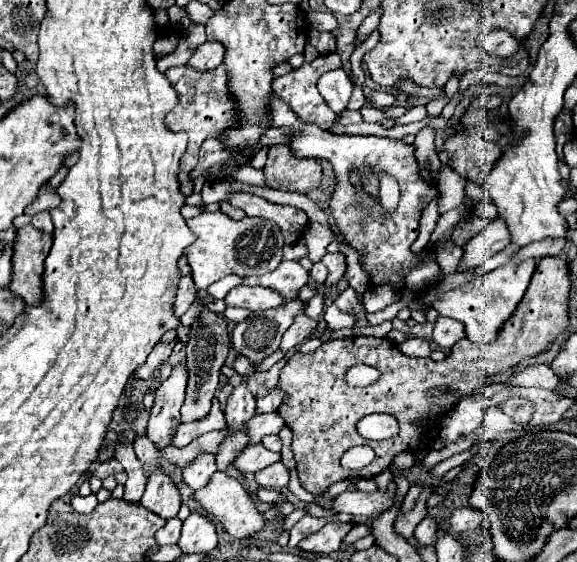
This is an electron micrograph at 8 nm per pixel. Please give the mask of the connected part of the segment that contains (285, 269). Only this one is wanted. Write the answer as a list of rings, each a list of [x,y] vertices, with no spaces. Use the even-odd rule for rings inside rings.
[[[282,261],[276,271],[245,277],[243,284],[247,286],[262,285],[262,287],[280,291],[288,303],[298,297],[298,289],[304,287],[306,281],[308,281],[308,271],[298,261]]]

